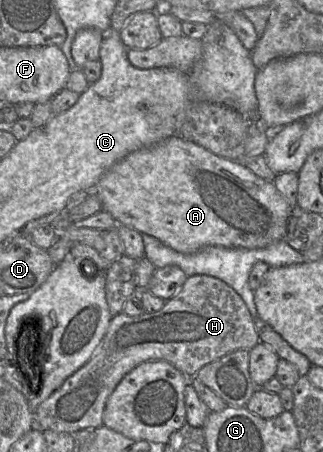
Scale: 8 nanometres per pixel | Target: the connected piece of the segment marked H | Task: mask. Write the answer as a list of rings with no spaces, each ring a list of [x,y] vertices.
[[[208,276],[187,277],[184,285],[156,312],[129,316],[120,312],[112,316],[106,334],[95,354],[83,366],[67,377],[63,384],[34,410],[35,424],[43,430],[66,432],[74,435],[83,429],[103,425],[103,412],[107,399],[122,378],[139,364],[164,360],[192,378],[205,365],[236,350],[250,351],[260,341],[254,320],[241,296],[224,281]]]

